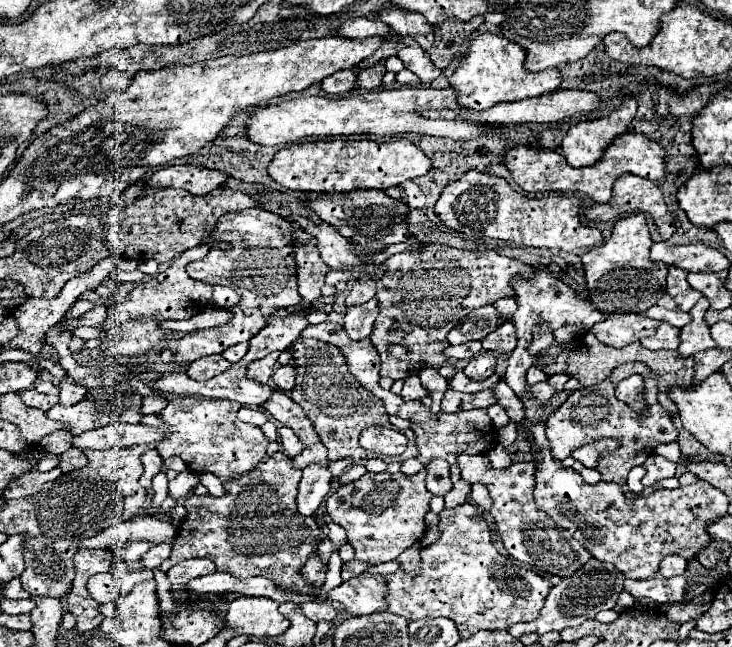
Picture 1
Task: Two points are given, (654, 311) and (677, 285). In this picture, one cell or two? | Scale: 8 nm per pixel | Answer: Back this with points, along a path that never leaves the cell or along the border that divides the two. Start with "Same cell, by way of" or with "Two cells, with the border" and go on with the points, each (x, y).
Two cells, with the border (666, 293), (668, 293), (668, 295), (670, 295), (670, 297), (674, 299), (674, 301), (678, 304), (678, 307), (682, 311), (689, 313)

